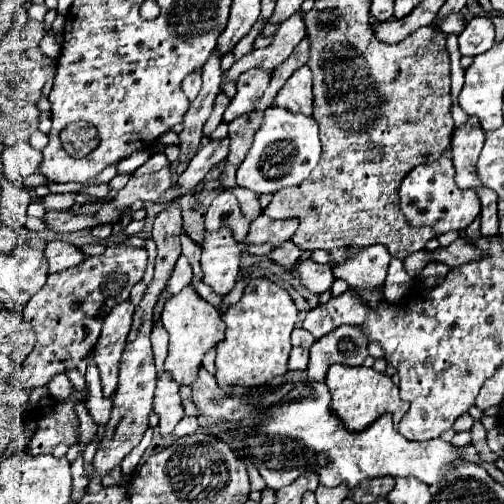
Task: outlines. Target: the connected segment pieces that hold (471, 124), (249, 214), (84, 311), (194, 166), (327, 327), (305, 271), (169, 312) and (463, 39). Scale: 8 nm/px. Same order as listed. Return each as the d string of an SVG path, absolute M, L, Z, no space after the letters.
M470 116L464 126L454 130L450 148L452 154L450 158L456 170L456 184L460 188L472 188L472 190L482 188L482 182L478 180L476 174L476 162L482 146L484 146L484 130L478 124L478 118Z
M234 186L234 188L228 188L230 192L236 194L238 202L240 202L240 208L242 208L242 214L248 218L248 220L256 220L260 214L262 214L262 208L258 204L258 196L250 190L244 190L240 186Z
M112 246L100 256L88 256L74 268L50 274L46 286L30 298L24 310L24 320L32 324L38 342L32 354L22 362L20 370L12 376L14 384L32 390L46 386L60 372L76 368L98 342L102 322L112 306L128 300L132 286L142 280L146 258L146 248Z
M222 140L222 142L206 142L196 154L194 158L190 160L188 168L182 172L182 176L178 178L178 182L174 186L170 186L164 194L160 194L158 200L154 200L156 204L168 204L170 200L174 198L180 198L184 194L188 194L198 182L204 180L204 176L208 174L208 170L212 166L216 166L218 162L226 160L228 156L228 150L230 150L230 140Z
M346 290L342 296L332 298L330 302L310 310L302 326L318 340L320 336L328 334L330 330L342 324L360 326L362 320L366 320L366 306L358 298L354 298L350 290Z
M304 260L302 264L296 266L300 272L300 280L302 284L316 294L328 292L334 284L334 274L332 274L332 266L330 264L316 264L312 260Z
M186 286L180 294L174 294L168 298L164 310L162 310L162 324L170 334L168 344L168 358L164 362L166 372L172 376L176 384L192 386L198 378L198 370L202 366L204 354L214 348L218 342L222 342L224 336L224 320L220 316L220 310L210 306L206 300L202 300L192 286Z
M476 16L470 20L460 34L460 52L462 56L478 56L492 48L494 44L494 24L488 16Z

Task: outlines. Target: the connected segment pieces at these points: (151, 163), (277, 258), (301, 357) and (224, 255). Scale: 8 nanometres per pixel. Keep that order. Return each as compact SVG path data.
M152 154L152 156L134 172L134 176L144 176L144 174L158 172L158 170L162 170L166 164L168 164L168 158L166 158L164 154Z
M290 240L290 242L282 242L280 246L276 246L276 248L268 254L268 258L270 258L272 262L280 264L280 266L292 266L292 264L300 258L300 254L302 254L302 250Z
M292 348L288 368L290 368L290 370L306 370L308 358L310 358L310 354L308 354L306 348Z
M220 228L216 232L206 232L202 242L202 272L204 282L220 296L226 296L240 272L240 244L234 240L230 228Z

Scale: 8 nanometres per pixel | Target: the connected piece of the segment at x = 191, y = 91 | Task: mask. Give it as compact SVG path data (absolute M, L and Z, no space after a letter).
M192 72L190 76L186 76L186 80L184 80L184 84L182 84L182 90L184 90L184 94L188 96L188 100L190 100L190 102L198 96L200 86L202 86L200 72Z

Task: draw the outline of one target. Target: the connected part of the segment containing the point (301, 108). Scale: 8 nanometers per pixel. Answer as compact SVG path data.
M308 66L298 68L278 90L274 104L294 114L312 114L312 72Z

